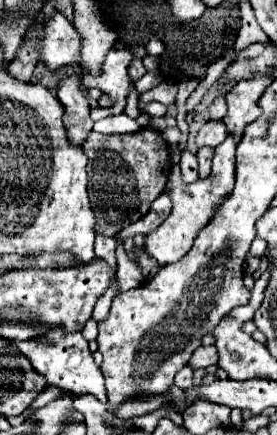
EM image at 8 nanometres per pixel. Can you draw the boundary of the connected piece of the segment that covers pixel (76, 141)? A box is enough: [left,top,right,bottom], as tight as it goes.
[58,76,92,146]

